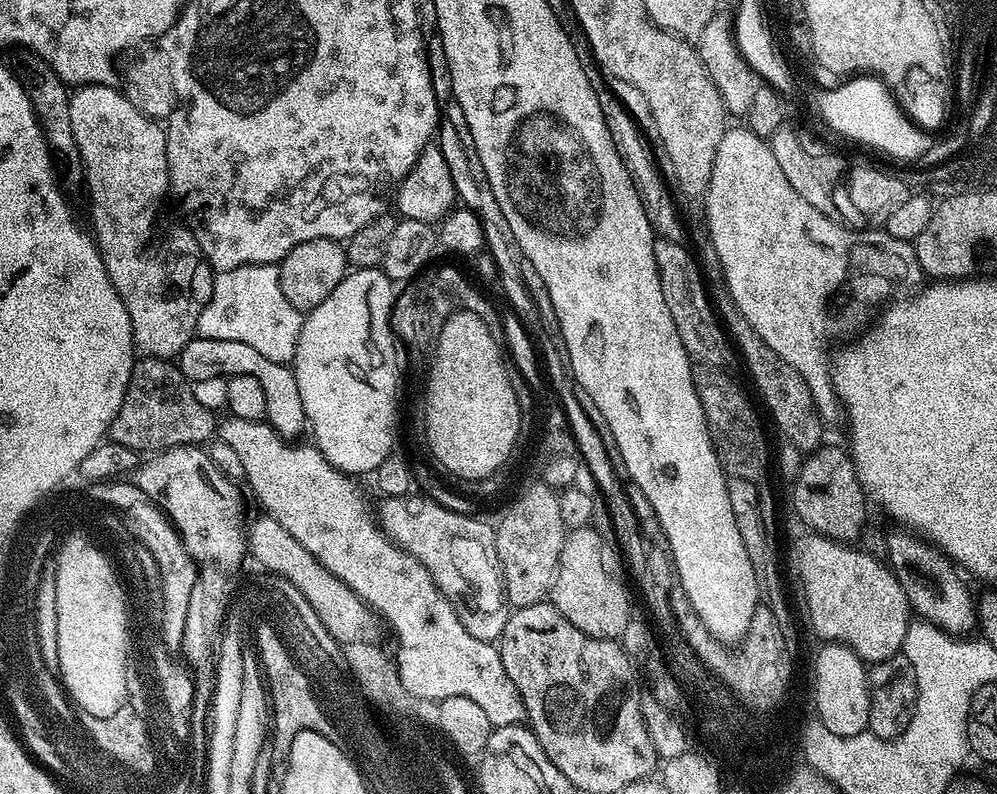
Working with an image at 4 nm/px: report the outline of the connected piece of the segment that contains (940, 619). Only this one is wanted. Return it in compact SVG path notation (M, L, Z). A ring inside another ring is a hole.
M896 530L888 536L887 563L895 572L902 590L906 590L908 605L921 620L929 620L934 626L951 636L967 637L977 627L974 592L964 585L965 577L943 552L921 537L907 531Z

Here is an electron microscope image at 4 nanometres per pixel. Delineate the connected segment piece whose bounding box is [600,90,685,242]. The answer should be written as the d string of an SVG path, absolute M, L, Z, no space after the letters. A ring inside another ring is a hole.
M611 91L600 92L600 105L602 106L602 118L606 122L606 130L610 130L610 138L630 174L634 190L638 190L638 198L642 202L644 213L653 232L661 240L683 241L685 239L684 228L680 225L680 212L676 209L675 202L672 201L673 189L668 189L663 174L656 169L656 164L652 161L652 152L648 149L643 134L640 133L641 125L628 113L628 109L616 99Z

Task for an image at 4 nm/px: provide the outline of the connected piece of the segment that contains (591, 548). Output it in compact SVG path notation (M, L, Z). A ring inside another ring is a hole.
M595 527L577 528L564 545L560 555L558 583L550 593L552 607L566 617L582 634L599 640L619 641L628 623L634 619L628 588L620 581L616 556L612 548L595 532Z

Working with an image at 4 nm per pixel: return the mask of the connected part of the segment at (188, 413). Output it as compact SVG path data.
M140 358L132 369L132 377L124 395L122 406L110 429L111 443L120 444L137 454L159 454L169 448L191 448L204 446L217 435L218 416L206 409L195 397L193 385L179 367L168 358Z

